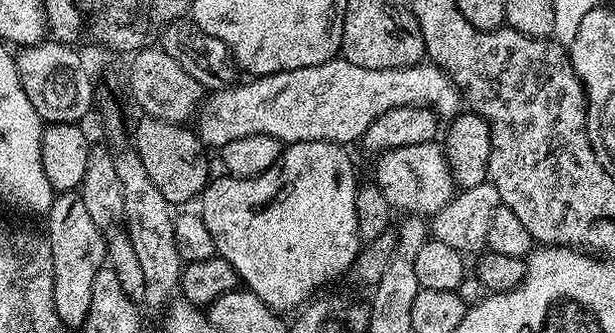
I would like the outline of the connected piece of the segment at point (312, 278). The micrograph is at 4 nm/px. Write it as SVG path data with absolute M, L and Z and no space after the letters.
M293 141L281 152L276 164L271 165L266 171L253 177L213 176L204 186L204 191L198 198L198 212L203 217L206 227L210 229L210 235L214 237L214 247L218 256L226 259L226 263L230 263L230 267L234 267L243 288L247 289L249 293L258 295L258 299L262 299L262 303L266 303L281 315L287 314L287 309L299 310L309 298L320 293L319 289L327 281L334 280L343 272L345 274L351 268L356 256L360 254L362 242L356 233L356 216L354 215L354 199L358 180L356 181L356 173L352 170L351 159L340 149L343 148L334 141Z

